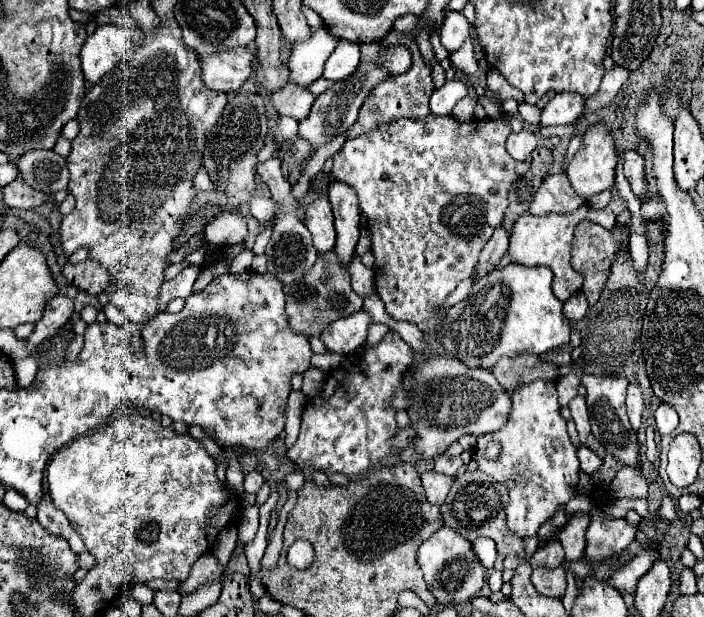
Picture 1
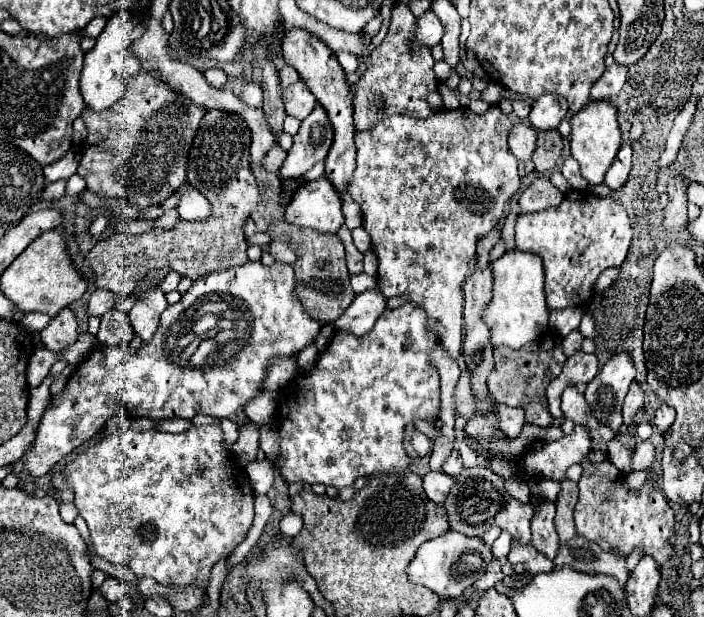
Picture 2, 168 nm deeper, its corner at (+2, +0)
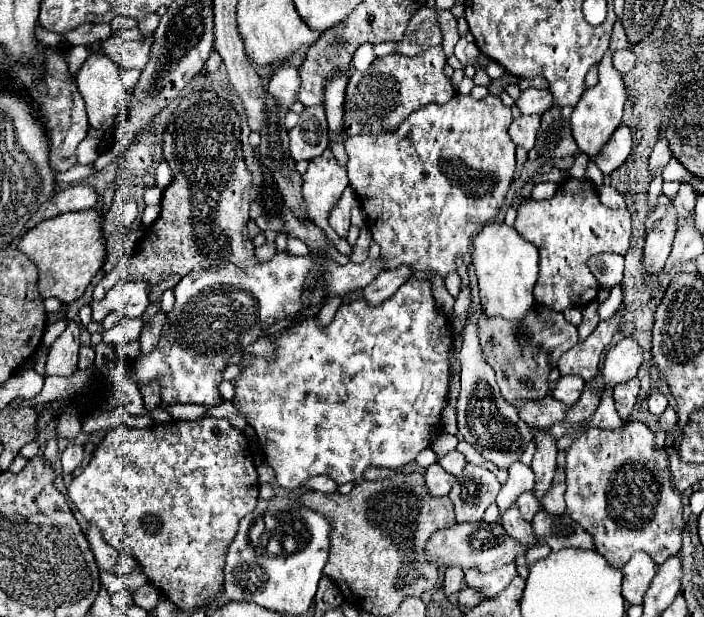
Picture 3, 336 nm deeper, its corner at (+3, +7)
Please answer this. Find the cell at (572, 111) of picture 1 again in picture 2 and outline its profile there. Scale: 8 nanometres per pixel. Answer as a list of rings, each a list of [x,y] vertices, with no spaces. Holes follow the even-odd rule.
[[[543,94],[533,102],[529,122],[537,130],[553,130],[569,112],[567,100],[559,94]]]

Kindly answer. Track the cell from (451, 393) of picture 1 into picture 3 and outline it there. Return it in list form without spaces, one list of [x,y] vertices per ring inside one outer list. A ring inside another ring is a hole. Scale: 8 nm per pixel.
[[[546,395],[540,401],[526,401],[522,403],[518,415],[522,421],[526,421],[532,427],[552,427],[554,423],[560,423],[566,419],[566,413],[570,411],[568,405],[564,405],[562,401],[556,401],[554,397]]]

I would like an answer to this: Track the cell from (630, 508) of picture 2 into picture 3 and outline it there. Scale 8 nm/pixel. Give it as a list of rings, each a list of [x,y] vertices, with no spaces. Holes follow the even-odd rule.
[[[632,421],[630,425],[612,431],[600,427],[588,427],[580,431],[574,443],[568,447],[566,485],[566,513],[592,535],[596,551],[612,567],[622,569],[636,551],[646,551],[654,563],[660,565],[666,557],[676,555],[682,549],[682,531],[686,527],[682,499],[674,489],[668,471],[668,453],[666,449],[656,449],[654,433],[644,423]]]

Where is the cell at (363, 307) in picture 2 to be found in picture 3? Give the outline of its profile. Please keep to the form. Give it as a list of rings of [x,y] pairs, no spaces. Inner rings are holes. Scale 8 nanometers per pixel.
[[[400,265],[398,269],[386,269],[364,289],[364,297],[368,299],[368,303],[380,305],[390,295],[394,295],[396,289],[402,283],[406,283],[412,275],[414,275],[414,269],[410,269],[408,265]]]

